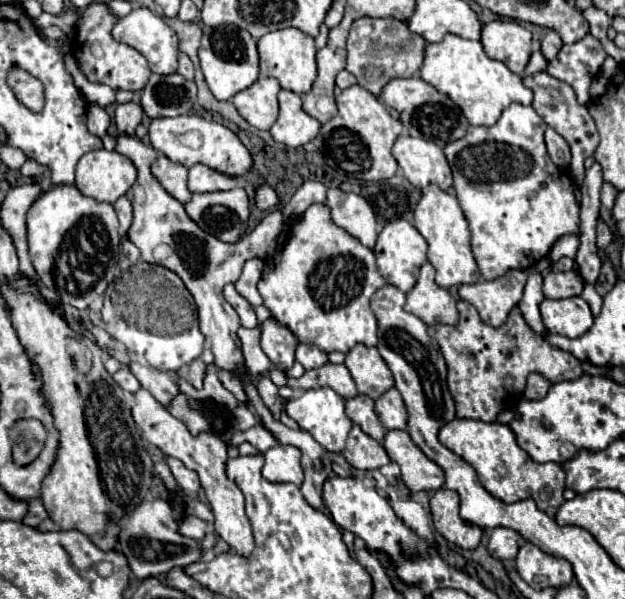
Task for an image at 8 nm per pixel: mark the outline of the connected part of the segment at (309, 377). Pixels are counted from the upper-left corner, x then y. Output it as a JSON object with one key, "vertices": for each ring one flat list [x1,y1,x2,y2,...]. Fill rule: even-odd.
{"vertices":[[325,363,319,369,305,371,305,375,299,379,287,377,287,387,291,387,291,389,331,387,343,399,357,397,357,387,355,387,355,381,353,381,349,369,345,365,333,365,333,363]]}

